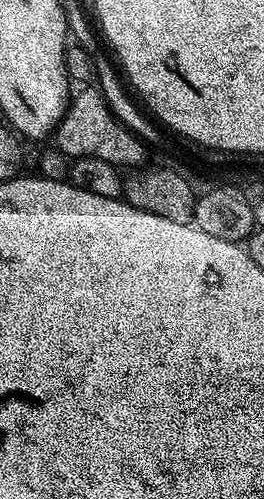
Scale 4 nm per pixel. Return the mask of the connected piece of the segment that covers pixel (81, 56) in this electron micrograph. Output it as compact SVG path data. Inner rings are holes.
M72 47L67 50L64 66L68 68L68 84L71 89L68 110L54 130L55 148L61 149L69 159L97 157L117 167L140 167L145 164L145 142L126 128L112 114L97 81L97 70L92 65L89 50Z

